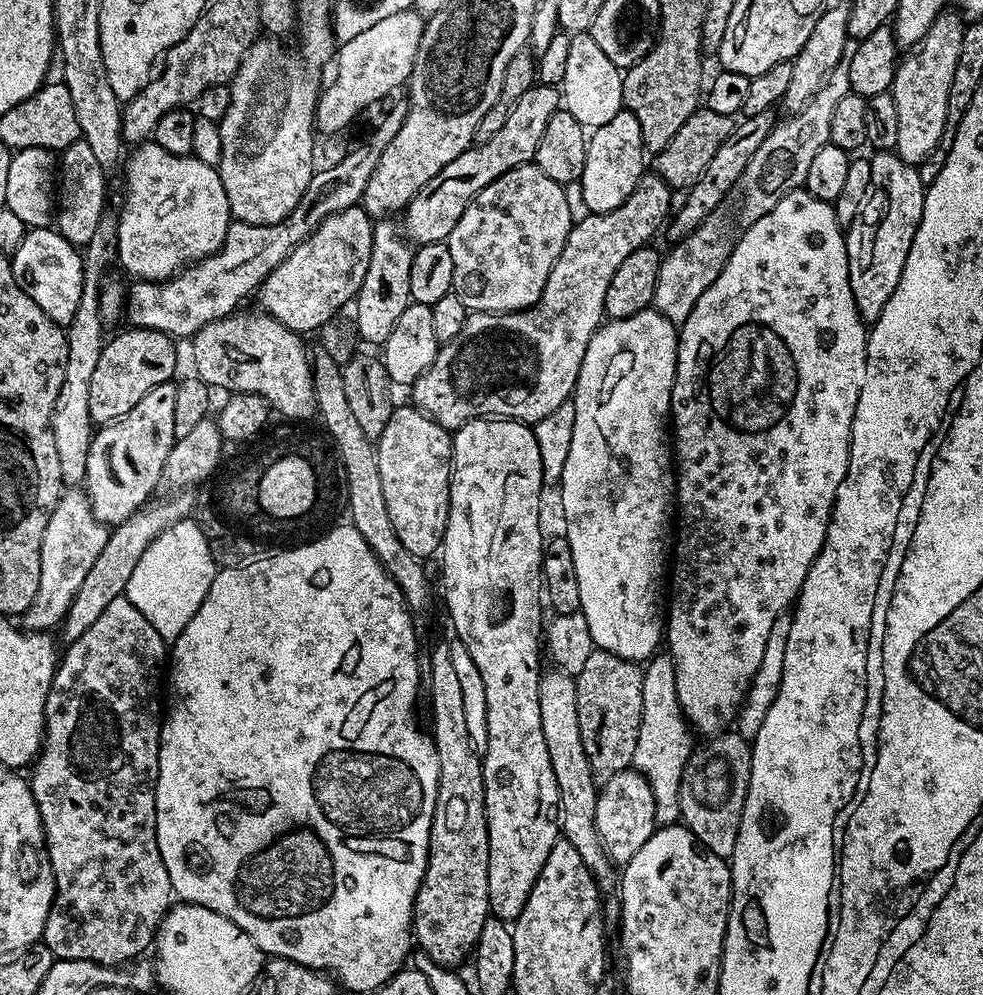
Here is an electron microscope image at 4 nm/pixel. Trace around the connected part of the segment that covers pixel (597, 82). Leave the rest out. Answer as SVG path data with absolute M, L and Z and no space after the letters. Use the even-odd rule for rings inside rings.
M589 31L571 35L566 71L560 85L561 99L565 111L573 114L581 125L589 129L605 125L614 115L623 111L623 80L621 69L614 66L610 58L599 49L598 42Z

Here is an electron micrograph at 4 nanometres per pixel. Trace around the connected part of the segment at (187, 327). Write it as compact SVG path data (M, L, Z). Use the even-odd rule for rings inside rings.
M401 98L397 104L389 106L388 113L377 122L376 129L369 134L368 141L361 148L346 153L337 164L332 164L329 168L322 169L321 172L320 169L313 171L298 206L294 206L294 210L286 218L282 218L282 222L277 224L247 224L237 220L229 223L225 230L225 240L216 253L182 268L176 275L168 277L167 280L159 282L136 280L133 283L133 288L129 287L126 292L126 320L127 316L129 320L127 323L134 328L149 328L165 332L173 338L181 338L180 336L191 338L196 335L198 330L202 330L202 326L233 315L243 305L240 303L251 292L253 295L259 289L260 283L268 277L270 270L274 270L274 266L278 266L278 262L282 262L288 257L290 250L294 250L294 246L298 246L307 236L312 234L327 216L332 216L335 212L341 212L347 208L355 208L363 201L366 182L370 182L370 174L374 174L374 166L378 166L378 158L382 158L386 146L390 146L390 141L397 136L398 130L402 130L402 122L406 122L407 113L407 99Z

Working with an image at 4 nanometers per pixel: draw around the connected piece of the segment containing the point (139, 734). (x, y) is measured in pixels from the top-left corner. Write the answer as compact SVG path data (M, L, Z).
M127 595L114 598L98 622L82 634L74 643L63 649L56 673L52 679L52 689L46 698L46 714L44 715L44 746L31 765L30 783L34 802L38 806L38 814L44 827L43 847L48 848L46 859L50 862L56 893L50 906L50 914L46 918L46 926L42 942L51 950L53 957L62 959L89 959L90 962L108 965L127 965L135 961L144 951L153 947L156 930L160 921L168 913L174 900L170 886L170 874L166 874L166 862L162 862L162 854L158 850L158 834L156 833L156 779L158 778L158 750L160 749L160 726L162 723L162 704L160 708L160 675L166 672L166 641L142 618L142 610L138 610Z

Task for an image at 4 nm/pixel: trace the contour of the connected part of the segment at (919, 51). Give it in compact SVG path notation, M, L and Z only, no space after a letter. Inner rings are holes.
M959 11L941 12L930 30L909 51L912 53L909 56L907 53L897 63L890 89L894 106L898 106L898 142L894 151L907 164L919 166L930 150L938 146L938 138L942 138L942 130L946 126L946 98L950 98L950 82L954 79L954 66L958 66L965 27Z

